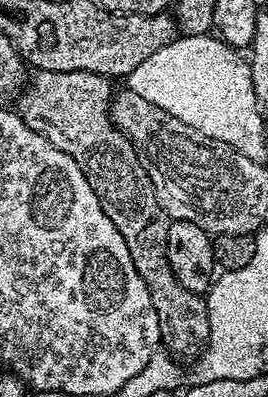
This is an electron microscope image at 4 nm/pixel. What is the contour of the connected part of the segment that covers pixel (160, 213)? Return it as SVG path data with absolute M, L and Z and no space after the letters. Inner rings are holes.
M37 70L31 75L18 99L20 119L34 132L46 136L54 148L66 152L82 168L82 176L94 188L94 196L98 196L98 204L102 204L102 212L110 216L114 228L122 232L122 240L126 240L126 248L130 248L130 260L134 260L134 272L142 276L142 284L150 292L150 300L154 312L158 316L158 328L163 349L177 359L195 359L208 345L210 320L208 319L208 303L203 297L178 284L174 272L166 256L166 232L170 221L168 214L158 204L156 190L148 178L142 165L142 159L132 147L132 141L112 123L110 103L114 97L114 86L103 74L86 72L46 72Z

